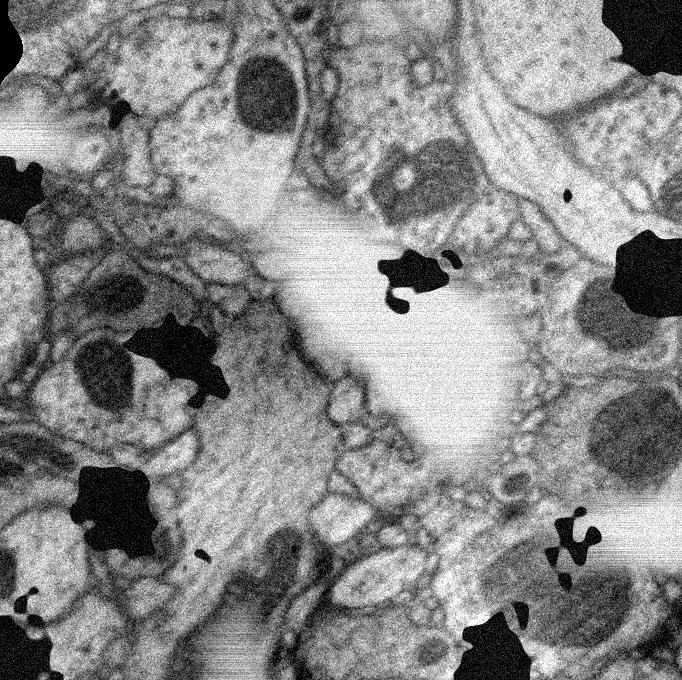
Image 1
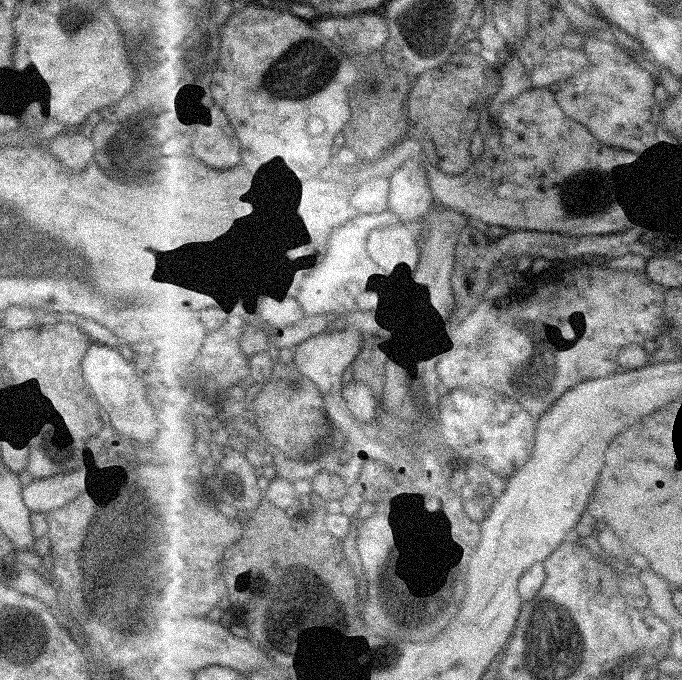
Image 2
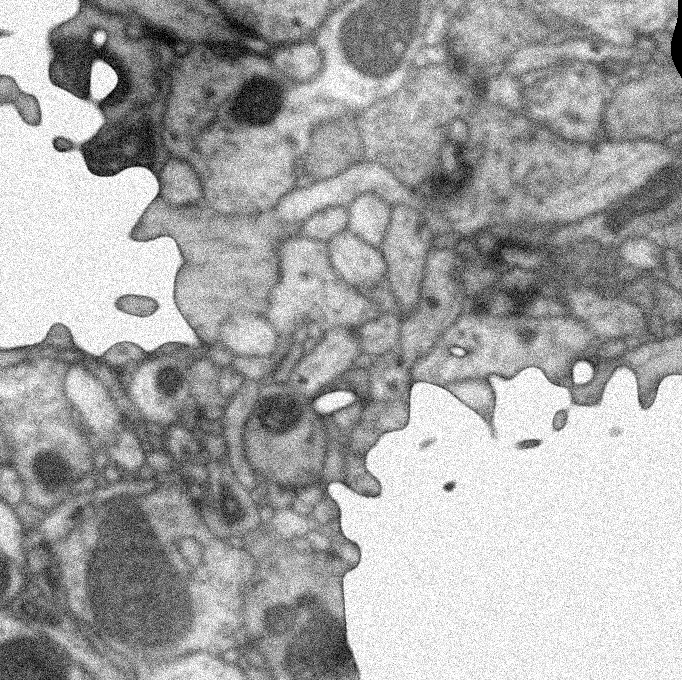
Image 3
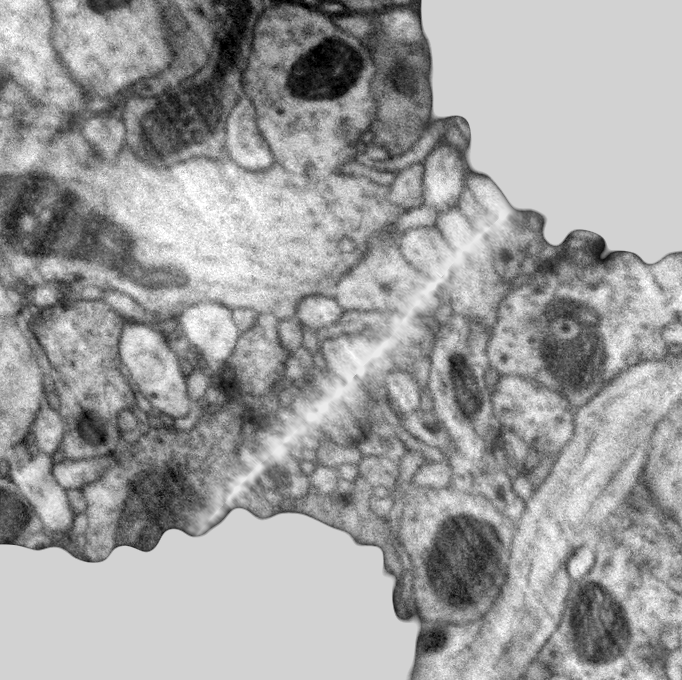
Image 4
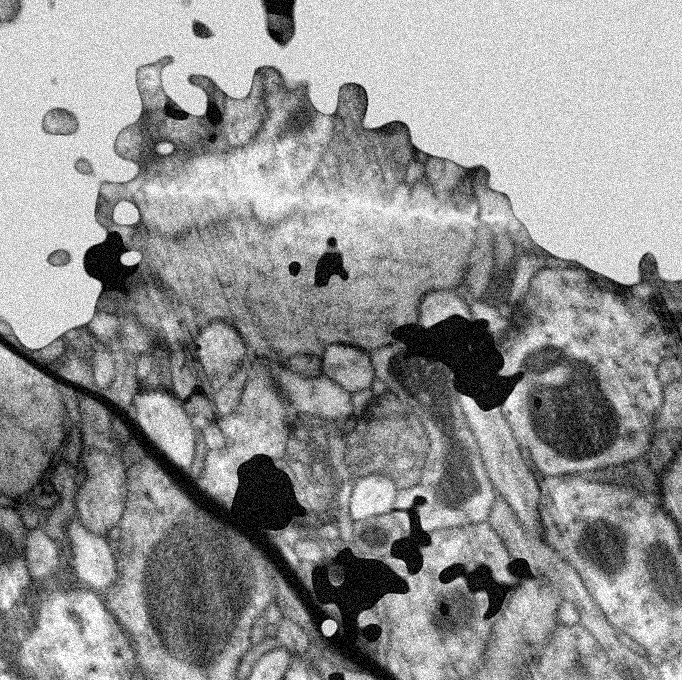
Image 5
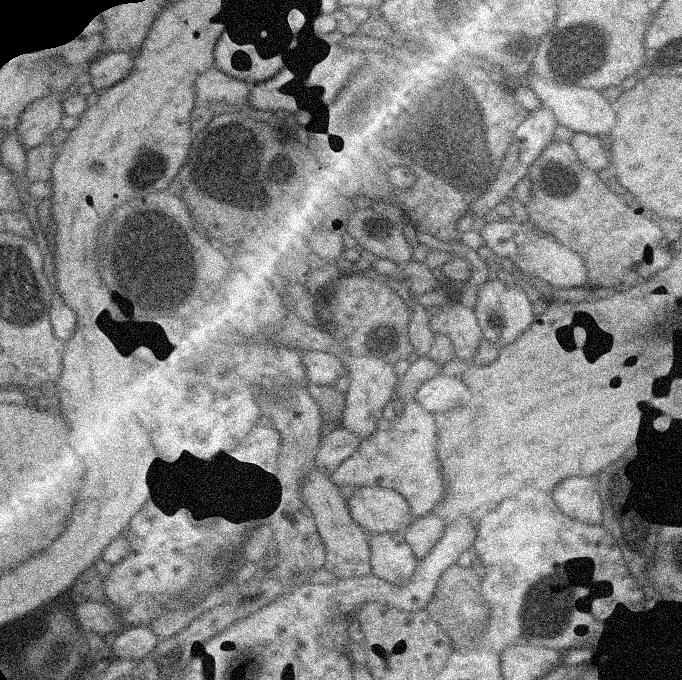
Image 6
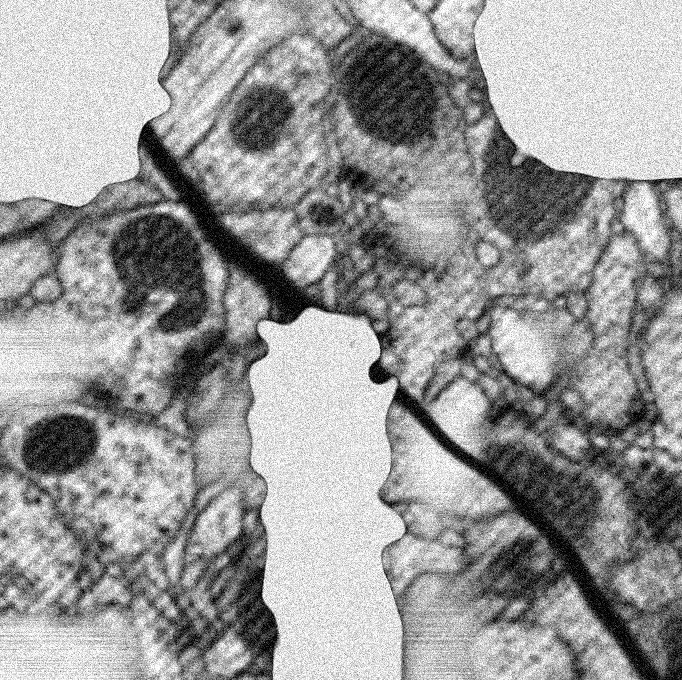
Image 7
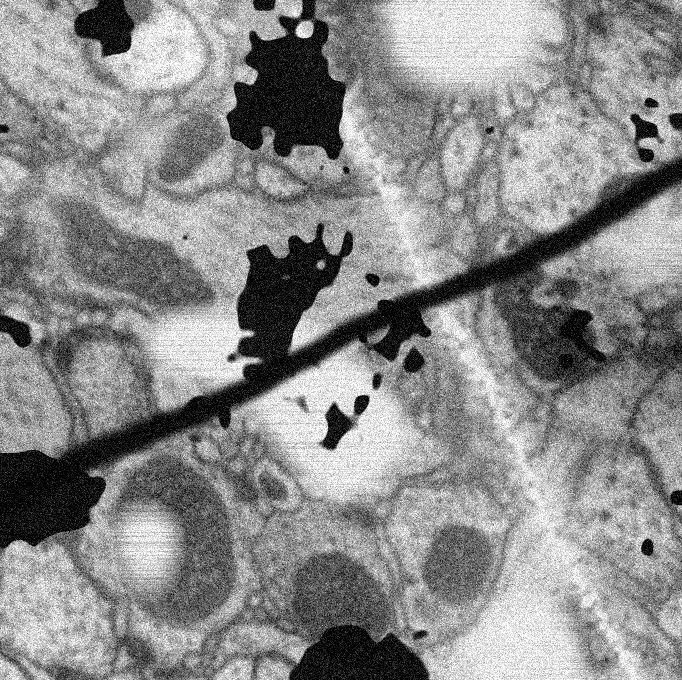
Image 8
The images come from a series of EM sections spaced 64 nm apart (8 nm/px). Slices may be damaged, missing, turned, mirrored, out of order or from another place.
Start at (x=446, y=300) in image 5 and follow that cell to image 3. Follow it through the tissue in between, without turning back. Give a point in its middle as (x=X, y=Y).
(x=360, y=265)

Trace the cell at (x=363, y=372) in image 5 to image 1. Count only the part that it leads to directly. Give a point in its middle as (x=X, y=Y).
(x=347, y=402)

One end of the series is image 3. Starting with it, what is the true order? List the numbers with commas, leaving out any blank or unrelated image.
3, 6, 2, 4, 1, 8, 7, 5

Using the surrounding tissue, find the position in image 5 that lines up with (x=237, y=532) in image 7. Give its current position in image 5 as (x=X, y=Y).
(x=423, y=165)

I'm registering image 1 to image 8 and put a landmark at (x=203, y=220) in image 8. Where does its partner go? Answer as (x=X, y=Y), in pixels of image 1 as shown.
(x=212, y=527)

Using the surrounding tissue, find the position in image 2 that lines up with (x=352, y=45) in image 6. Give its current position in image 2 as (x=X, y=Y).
(x=134, y=672)

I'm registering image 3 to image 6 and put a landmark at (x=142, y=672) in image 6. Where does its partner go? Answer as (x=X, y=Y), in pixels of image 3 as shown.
(x=646, y=228)

